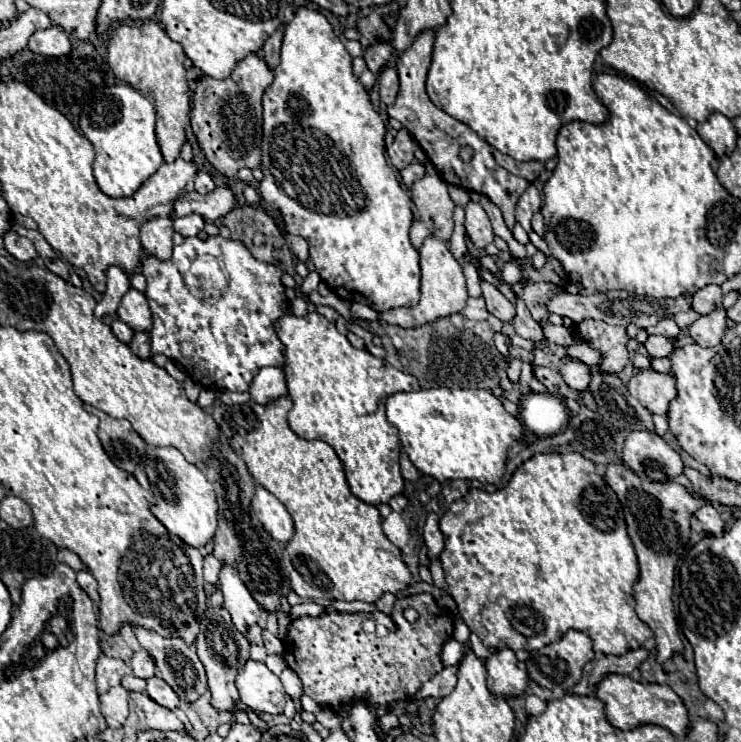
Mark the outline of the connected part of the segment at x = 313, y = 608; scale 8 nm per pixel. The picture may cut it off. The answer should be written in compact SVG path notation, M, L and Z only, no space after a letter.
M297 604L291 608L291 618L301 618L301 616L321 616L325 612L323 606L319 604Z

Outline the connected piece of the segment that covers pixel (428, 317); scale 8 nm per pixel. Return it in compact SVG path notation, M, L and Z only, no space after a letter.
M429 236L423 246L419 248L419 264L421 270L421 294L419 304L415 308L395 308L381 314L381 320L387 324L399 324L403 328L415 328L425 322L433 322L443 316L457 314L465 308L467 302L467 286L461 264L453 258L451 250L447 248L447 242L437 240L435 236Z

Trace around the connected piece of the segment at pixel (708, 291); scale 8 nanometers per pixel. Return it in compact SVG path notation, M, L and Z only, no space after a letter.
M707 284L705 288L697 290L693 294L693 308L699 312L699 314L709 314L713 312L715 308L721 306L721 300L723 300L723 294L721 294L721 286L717 284Z

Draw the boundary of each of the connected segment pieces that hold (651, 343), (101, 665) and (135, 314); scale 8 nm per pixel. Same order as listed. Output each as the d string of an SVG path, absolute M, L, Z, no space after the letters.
M649 336L643 346L647 348L651 358L671 356L671 352L673 352L673 342L669 338L663 338L663 336Z
M101 654L97 658L97 676L95 676L95 680L97 680L97 692L103 694L109 688L119 686L121 678L125 674L131 674L131 666L127 662Z
M129 290L119 306L119 318L129 324L135 332L149 332L153 326L151 312L149 312L149 302L143 292L139 290Z

